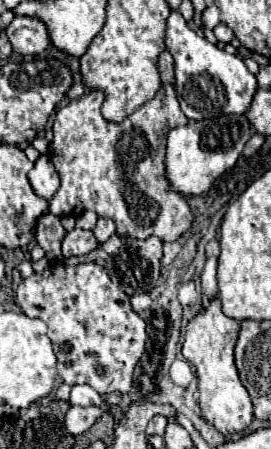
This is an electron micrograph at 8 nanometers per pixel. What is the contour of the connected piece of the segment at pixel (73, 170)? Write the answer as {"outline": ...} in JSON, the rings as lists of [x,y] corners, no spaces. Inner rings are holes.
{"outline":[[[164,83],[154,99],[146,101],[122,123],[106,121],[100,113],[102,103],[104,93],[90,91],[56,113],[48,157],[60,175],[60,189],[50,201],[50,213],[58,217],[78,217],[90,209],[102,217],[110,217],[120,235],[136,239],[156,235],[164,243],[176,241],[190,229],[192,213],[186,199],[176,193],[164,177],[166,133],[172,127],[188,123],[178,105],[174,87]]]}

